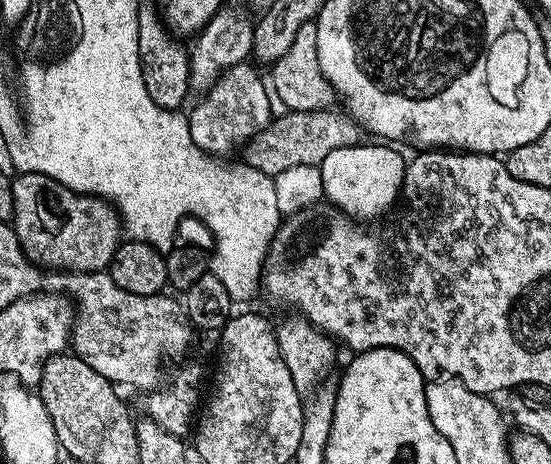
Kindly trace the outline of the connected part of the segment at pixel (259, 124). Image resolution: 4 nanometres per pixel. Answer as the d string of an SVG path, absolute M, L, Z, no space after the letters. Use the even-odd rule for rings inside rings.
M241 62L220 73L215 84L199 97L192 112L187 113L190 126L190 138L209 154L228 154L248 143L249 138L258 134L265 126L272 123L273 97L267 83L260 81L257 69L251 63ZM269 96L269 97L268 97Z

